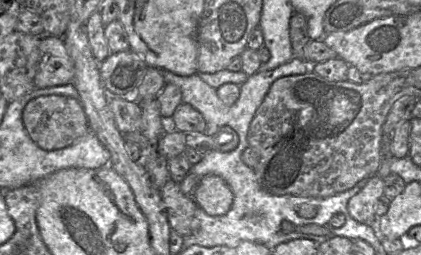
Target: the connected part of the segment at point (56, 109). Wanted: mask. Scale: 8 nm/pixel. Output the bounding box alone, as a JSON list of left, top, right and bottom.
[22,95,90,151]

